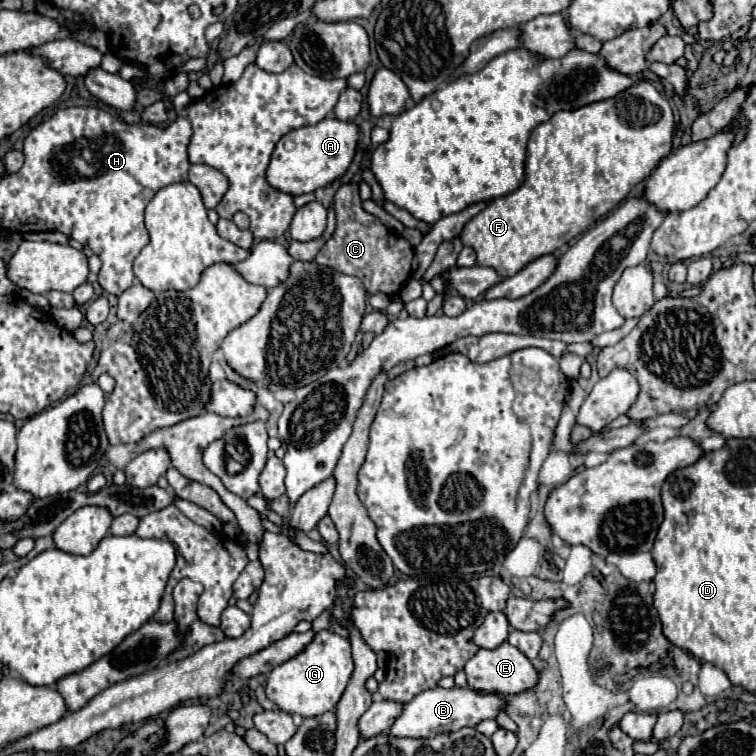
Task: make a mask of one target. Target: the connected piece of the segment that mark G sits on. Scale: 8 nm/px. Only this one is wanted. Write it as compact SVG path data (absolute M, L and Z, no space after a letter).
M331 631L315 633L313 641L305 645L301 653L289 661L277 665L267 679L267 697L285 713L297 713L301 717L317 717L337 705L347 681L353 673L351 643Z

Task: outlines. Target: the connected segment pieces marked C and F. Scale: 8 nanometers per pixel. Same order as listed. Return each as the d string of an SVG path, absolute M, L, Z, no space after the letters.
M357 183L341 185L333 201L335 201L333 207L337 217L337 227L331 239L317 253L317 263L323 267L333 267L345 275L359 277L365 285L367 295L399 293L407 281L407 275L411 275L413 247L407 243L407 239L391 233L377 217L373 217L363 209Z
M639 81L623 93L595 101L573 111L557 111L547 123L533 129L527 145L525 179L513 193L493 199L481 213L477 213L461 231L461 241L477 253L477 265L495 269L501 277L511 277L533 259L555 253L563 243L571 241L595 221L617 207L629 191L651 175L663 157L673 147L673 109L667 99L649 83Z

